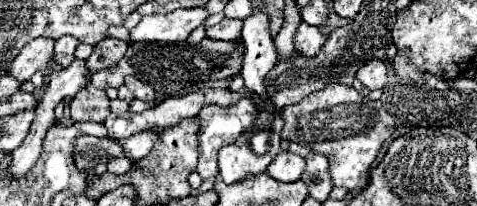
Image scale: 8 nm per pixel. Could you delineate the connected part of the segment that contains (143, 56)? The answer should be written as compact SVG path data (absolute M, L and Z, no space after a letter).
M203 38L199 44L187 44L187 42L177 42L177 44L145 44L137 42L131 44L127 54L123 56L123 62L119 66L113 66L107 72L107 86L109 88L119 88L123 84L125 76L135 76L141 82L149 84L157 98L167 98L167 96L181 96L191 90L197 90L199 86L209 86L217 84L219 80L231 78L239 74L241 70L241 54L237 42L221 42L221 40L209 40Z

